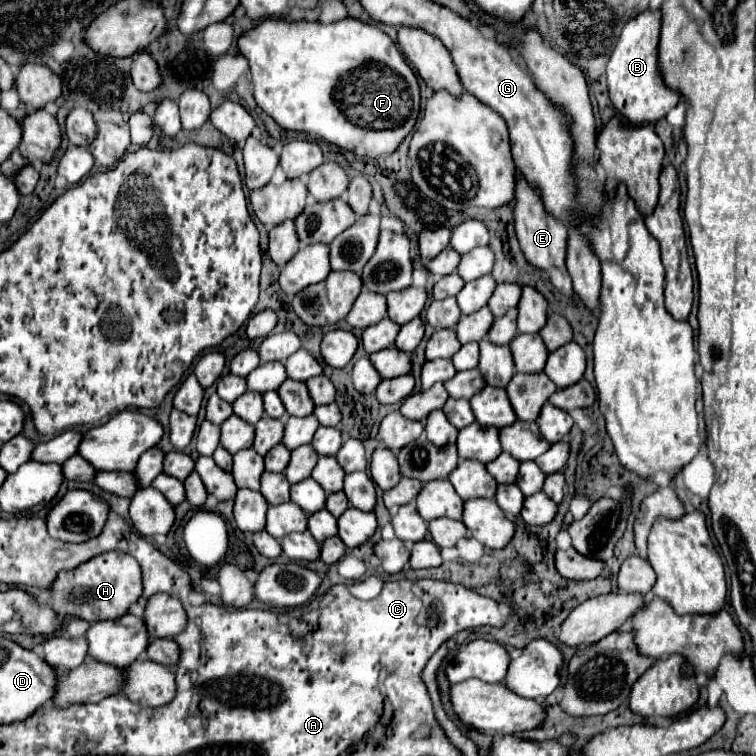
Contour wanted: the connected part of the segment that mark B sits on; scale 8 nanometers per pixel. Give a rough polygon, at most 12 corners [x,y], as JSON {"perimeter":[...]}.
{"perimeter":[[661,10],[631,18],[607,62],[609,96],[631,124],[679,102],[659,70]]}

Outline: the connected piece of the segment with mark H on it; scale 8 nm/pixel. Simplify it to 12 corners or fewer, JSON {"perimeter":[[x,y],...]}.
{"perimeter":[[105,552],[59,574],[59,616],[99,622],[141,594],[139,562]]}

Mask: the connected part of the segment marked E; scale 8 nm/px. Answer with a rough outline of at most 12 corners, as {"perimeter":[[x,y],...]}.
{"perimeter":[[519,174],[515,230],[527,262],[573,298],[567,226]]}

